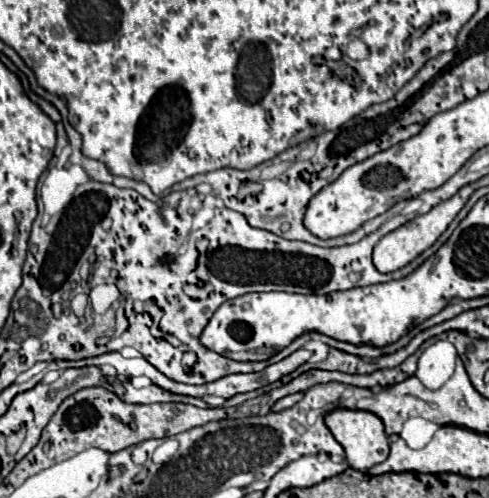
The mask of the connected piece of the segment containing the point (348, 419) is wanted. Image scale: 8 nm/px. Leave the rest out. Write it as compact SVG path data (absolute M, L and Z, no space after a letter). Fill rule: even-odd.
M335 408L329 414L325 414L325 424L335 436L335 440L345 450L345 460L351 468L367 472L371 466L383 462L389 456L389 438L383 430L383 422L377 414L367 410L351 410L351 408Z

